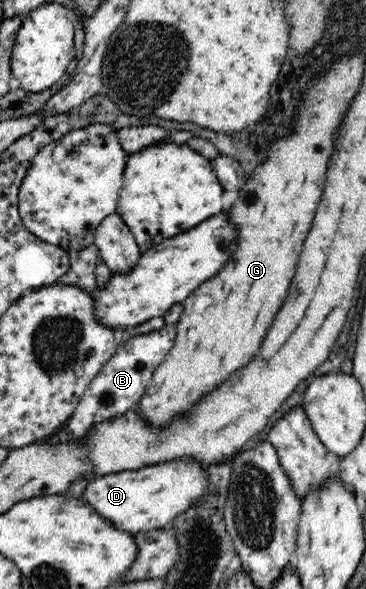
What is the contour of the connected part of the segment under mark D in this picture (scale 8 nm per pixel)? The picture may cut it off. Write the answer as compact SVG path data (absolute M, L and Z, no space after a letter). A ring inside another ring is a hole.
M178 459L168 463L156 463L150 467L142 467L138 471L120 471L112 475L98 477L90 481L82 495L104 519L112 521L116 529L138 533L162 529L172 523L178 515L188 511L204 493L208 491L204 465L194 459ZM202 475L202 477L200 477Z

